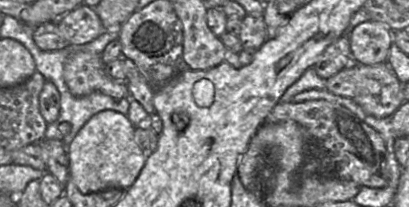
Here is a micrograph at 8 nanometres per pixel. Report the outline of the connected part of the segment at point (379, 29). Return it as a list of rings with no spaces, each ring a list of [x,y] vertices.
[[[377,21],[357,25],[349,35],[352,63],[376,65],[387,61],[393,32]]]

